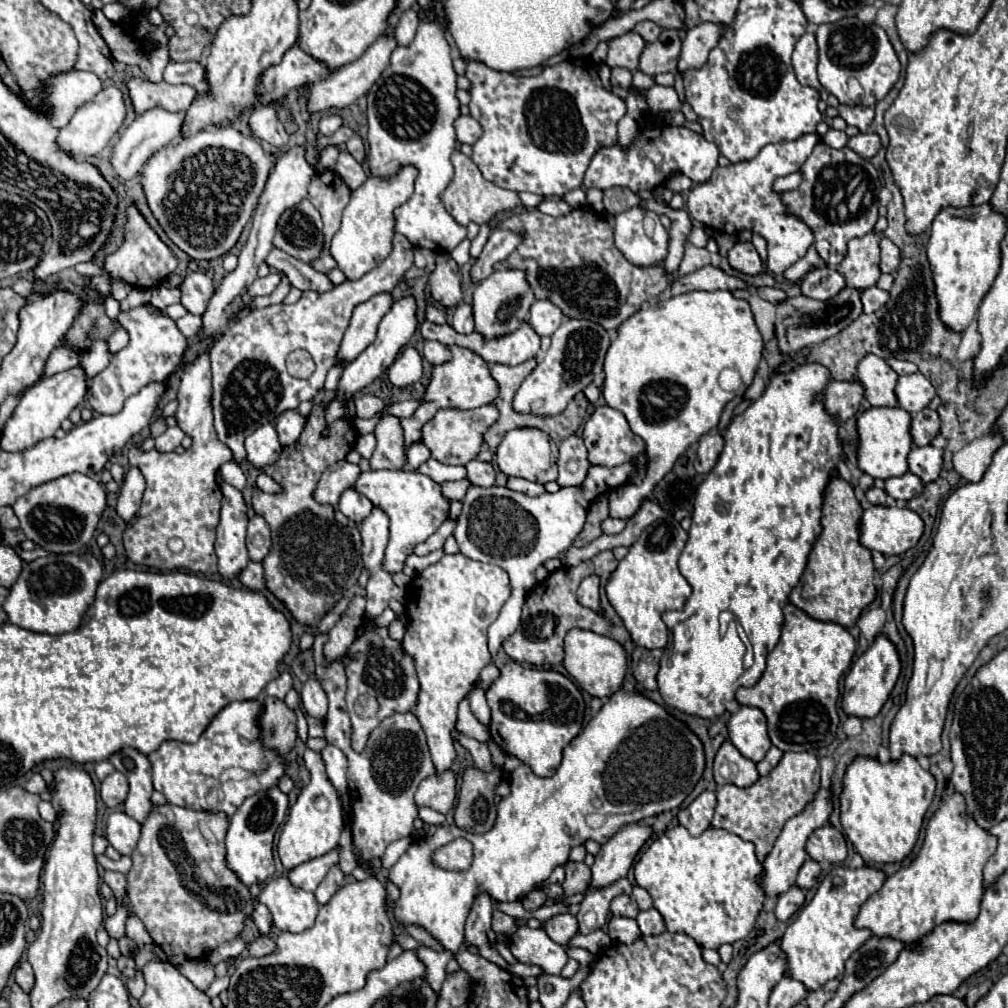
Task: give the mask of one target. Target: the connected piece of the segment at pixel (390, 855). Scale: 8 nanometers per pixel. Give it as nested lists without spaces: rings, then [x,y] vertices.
[[[402,838],[402,840],[396,840],[396,842],[392,842],[388,848],[386,848],[386,852],[384,852],[384,856],[382,856],[382,868],[390,868],[390,866],[394,866],[394,862],[406,852],[406,848],[410,846],[410,838]]]

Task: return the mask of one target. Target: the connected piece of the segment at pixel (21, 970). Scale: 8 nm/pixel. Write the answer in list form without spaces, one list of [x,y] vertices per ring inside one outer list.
[[[22,962],[16,972],[14,972],[14,980],[16,984],[24,990],[24,992],[30,992],[32,986],[34,986],[34,972],[32,972],[32,966],[28,962]]]

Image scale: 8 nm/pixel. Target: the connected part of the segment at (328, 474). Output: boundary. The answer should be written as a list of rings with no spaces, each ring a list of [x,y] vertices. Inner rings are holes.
[[[340,460],[334,466],[326,468],[314,490],[316,502],[328,504],[328,506],[338,506],[342,492],[356,482],[358,474],[360,474],[360,468],[346,460]]]

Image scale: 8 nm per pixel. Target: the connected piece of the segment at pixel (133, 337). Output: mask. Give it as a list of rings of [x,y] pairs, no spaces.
[[[138,306],[134,310],[120,312],[118,322],[128,330],[130,342],[126,348],[112,354],[108,368],[90,378],[88,402],[98,414],[118,414],[128,396],[138,394],[150,382],[166,380],[178,366],[186,348],[186,338],[180,334],[174,320],[160,316],[154,310],[156,308],[150,306]]]

